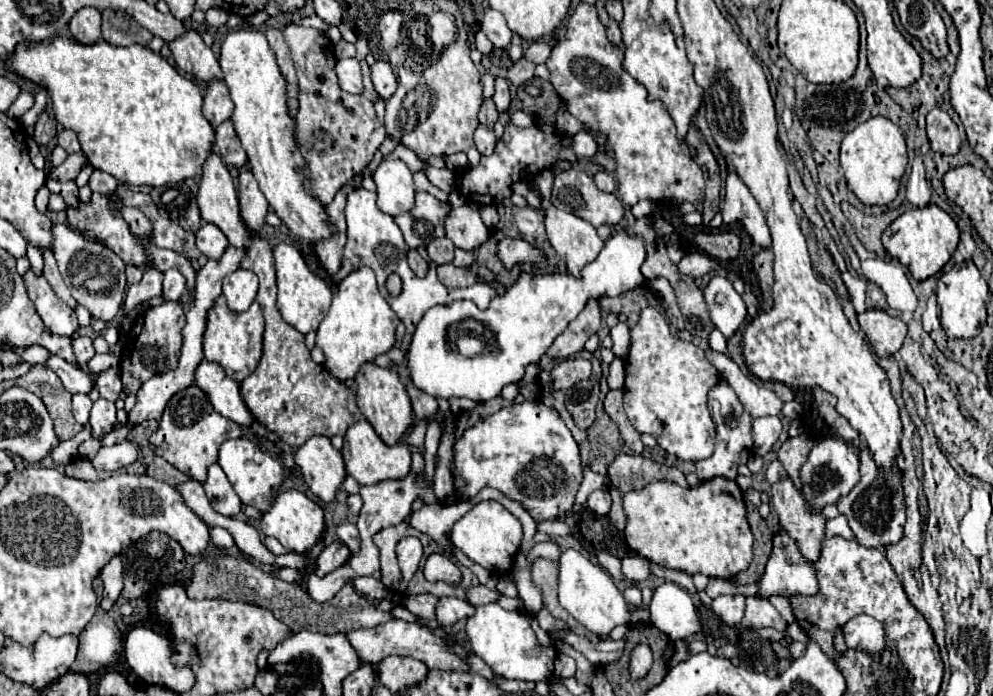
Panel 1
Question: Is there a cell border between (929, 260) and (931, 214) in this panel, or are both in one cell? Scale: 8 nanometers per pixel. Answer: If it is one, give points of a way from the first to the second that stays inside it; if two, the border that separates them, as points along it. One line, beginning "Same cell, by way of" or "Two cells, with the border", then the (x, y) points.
Same cell, by way of (926, 243)

